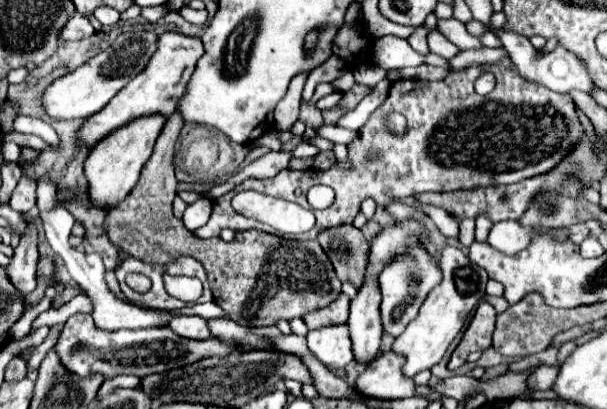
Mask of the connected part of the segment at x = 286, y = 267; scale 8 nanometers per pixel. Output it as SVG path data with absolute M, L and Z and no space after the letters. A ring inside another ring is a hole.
M174 111L168 117L132 195L106 217L106 233L110 241L144 263L166 265L182 255L198 259L208 275L214 301L240 325L262 327L274 325L278 319L290 321L334 301L336 295L340 295L342 283L336 279L334 267L318 241L294 241L260 229L238 231L230 243L224 243L220 237L198 239L184 227L182 219L174 217L172 201L176 197L178 181L174 181L172 159L174 143L182 127L184 119Z

